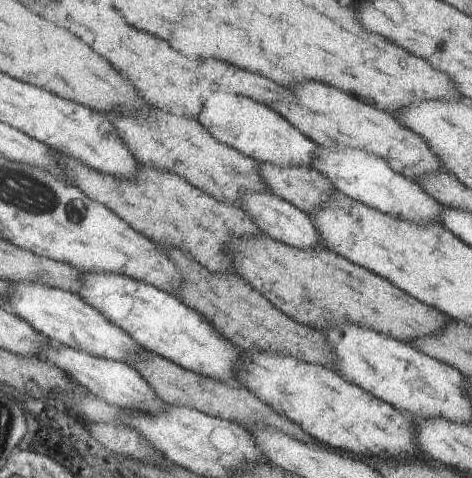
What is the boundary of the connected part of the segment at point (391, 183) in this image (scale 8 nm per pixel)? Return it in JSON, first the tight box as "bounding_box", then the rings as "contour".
{"bounding_box":[313,147,444,226],"contour":[[[320,147],[317,160],[313,162],[314,169],[325,174],[343,195],[364,202],[369,206],[393,215],[393,218],[405,219],[405,222],[414,222],[419,226],[440,224],[444,207],[429,195],[419,183],[408,179],[401,172],[396,172],[380,156],[358,149],[347,147],[337,148]]]}

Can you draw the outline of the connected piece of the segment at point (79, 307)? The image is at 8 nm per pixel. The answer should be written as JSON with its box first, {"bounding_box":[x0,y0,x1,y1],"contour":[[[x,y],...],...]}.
{"bounding_box":[6,283,147,367],"contour":[[[15,283],[15,290],[9,297],[6,307],[19,314],[21,318],[25,318],[56,344],[70,346],[93,356],[124,362],[133,367],[131,362],[141,360],[147,352],[121,326],[105,318],[105,314],[101,314],[101,311],[93,308],[81,295],[73,292],[42,284]]]}

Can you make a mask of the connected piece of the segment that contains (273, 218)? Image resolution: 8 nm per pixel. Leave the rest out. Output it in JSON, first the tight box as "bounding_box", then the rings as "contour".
{"bounding_box":[243,192,324,250],"contour":[[[257,192],[257,194],[247,194],[243,208],[255,218],[255,222],[261,226],[267,235],[275,240],[280,240],[285,244],[299,248],[299,250],[319,250],[324,247],[321,240],[321,232],[317,230],[315,222],[312,222],[312,216],[308,215],[300,207],[287,202],[271,192]]]}

